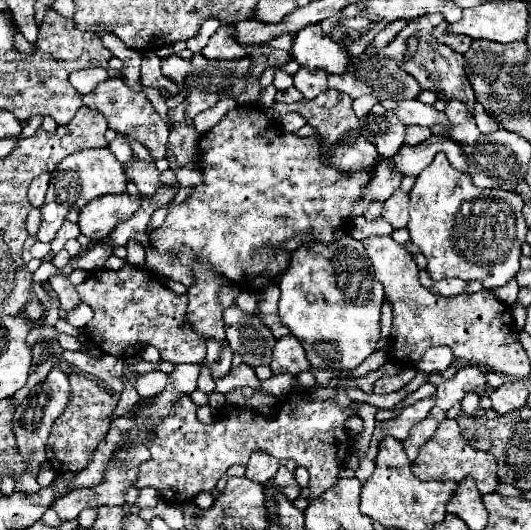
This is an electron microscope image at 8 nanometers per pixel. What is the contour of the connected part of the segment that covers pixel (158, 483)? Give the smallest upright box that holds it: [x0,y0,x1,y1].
[134,389,354,505]

